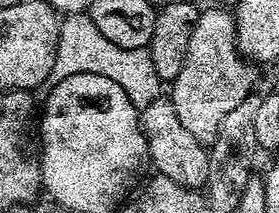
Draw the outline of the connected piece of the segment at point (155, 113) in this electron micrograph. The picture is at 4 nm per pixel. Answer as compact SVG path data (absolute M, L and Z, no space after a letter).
M161 96L153 100L140 110L142 131L146 134L146 152L149 161L154 161L154 166L161 177L168 180L176 180L176 184L191 188L205 187L208 180L208 164L210 152L203 146L188 128L184 128L180 116L176 116L176 108L168 96Z

